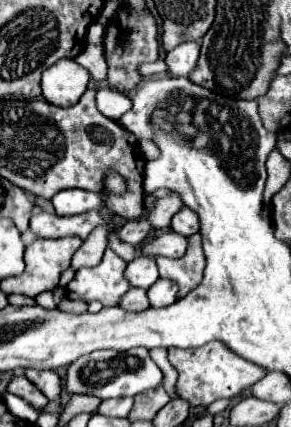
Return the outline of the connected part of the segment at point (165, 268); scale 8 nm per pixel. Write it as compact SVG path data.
M193 234L189 236L189 252L183 258L155 258L159 266L159 276L175 280L181 288L181 296L191 292L203 278L205 268L205 256L201 250L201 236Z

